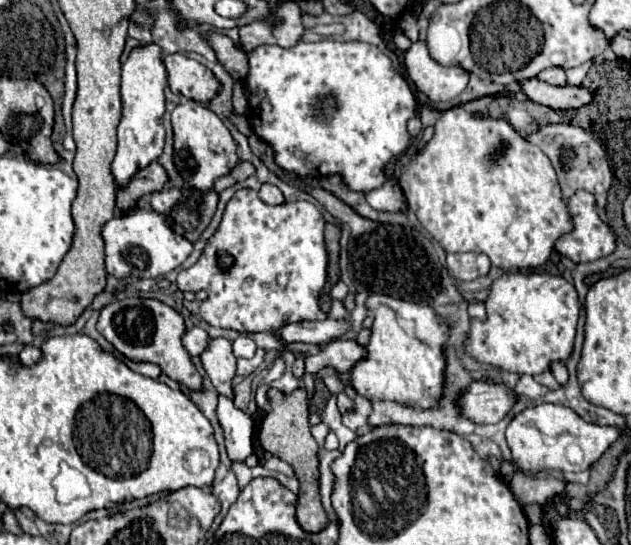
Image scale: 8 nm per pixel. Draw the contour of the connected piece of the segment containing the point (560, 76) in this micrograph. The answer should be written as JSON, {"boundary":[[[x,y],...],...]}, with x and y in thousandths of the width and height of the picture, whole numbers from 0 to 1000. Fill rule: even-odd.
{"boundary":[[[868,125],[853,136],[853,147],[868,150],[875,158],[897,158],[897,132],[891,125]]]}

